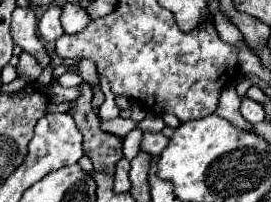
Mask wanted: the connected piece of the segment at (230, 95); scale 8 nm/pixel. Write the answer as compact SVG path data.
M229 86L229 88L225 88L225 90L221 92L217 116L229 120L233 126L237 126L237 128L241 128L241 130L253 130L253 126L243 120L241 112L239 112L239 106L241 106L241 98L237 96L235 88Z

